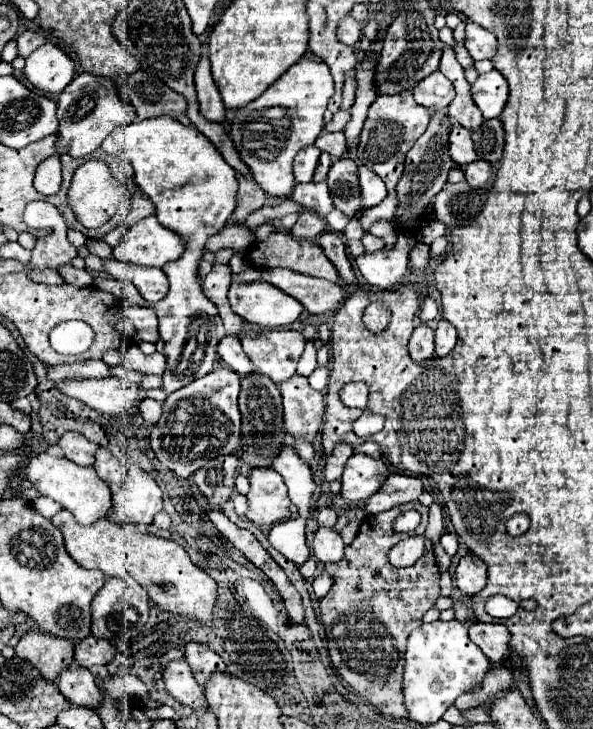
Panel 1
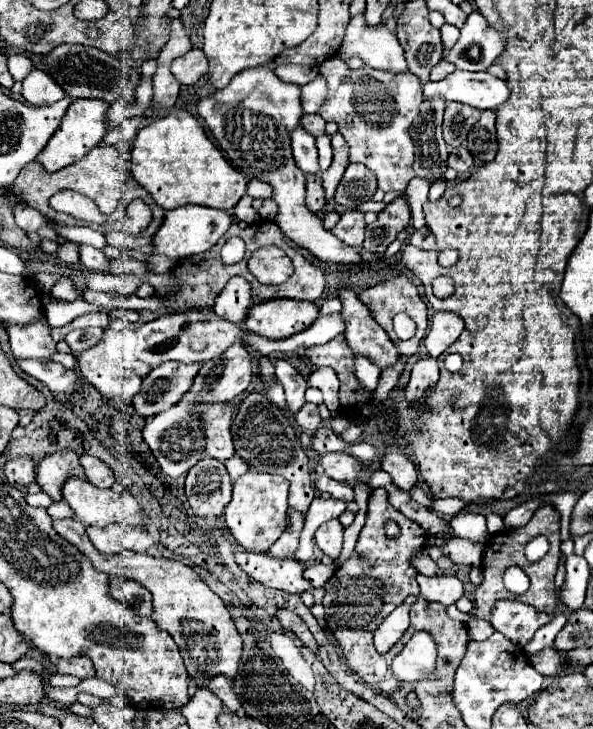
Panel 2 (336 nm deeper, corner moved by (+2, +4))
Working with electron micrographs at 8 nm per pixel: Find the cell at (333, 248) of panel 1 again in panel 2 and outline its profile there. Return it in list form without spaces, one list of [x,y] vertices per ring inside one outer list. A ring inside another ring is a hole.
[[[339,285],[337,291],[343,305],[341,315],[345,321],[345,337],[349,347],[373,361],[379,369],[391,367],[401,355],[397,353],[393,341],[387,337],[385,329],[371,317],[369,309],[359,301],[351,287]]]

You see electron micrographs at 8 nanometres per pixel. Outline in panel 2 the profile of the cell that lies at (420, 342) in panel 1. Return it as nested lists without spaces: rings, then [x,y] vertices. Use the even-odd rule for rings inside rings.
[[[425,355],[421,357],[411,371],[411,379],[407,383],[407,401],[423,401],[425,391],[429,391],[439,379],[437,359]]]

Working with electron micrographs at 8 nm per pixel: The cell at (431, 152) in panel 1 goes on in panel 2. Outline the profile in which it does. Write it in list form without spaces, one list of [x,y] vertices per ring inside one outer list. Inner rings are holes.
[[[397,195],[379,215],[377,221],[367,225],[363,247],[371,253],[383,253],[397,237],[399,231],[407,229],[411,221],[411,207],[405,195]]]

